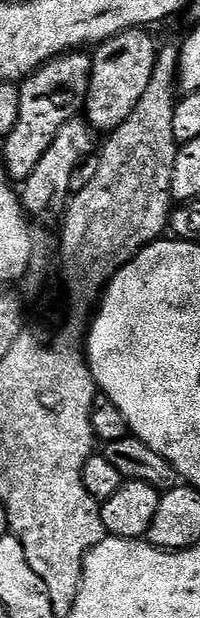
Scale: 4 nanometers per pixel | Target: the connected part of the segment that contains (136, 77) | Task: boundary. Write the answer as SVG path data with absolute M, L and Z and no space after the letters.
M146 29L125 30L100 43L93 54L91 80L85 96L83 116L89 126L102 134L110 133L135 110L150 84L157 62L158 45Z

